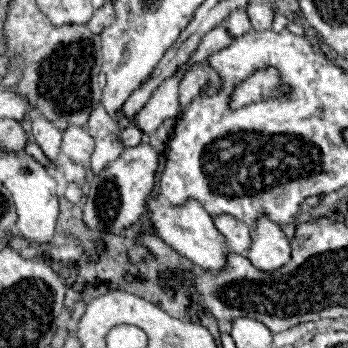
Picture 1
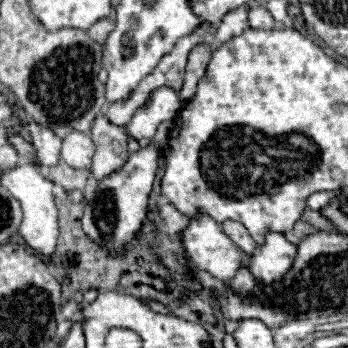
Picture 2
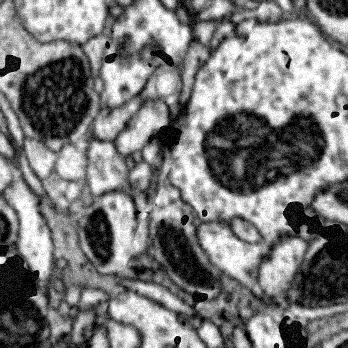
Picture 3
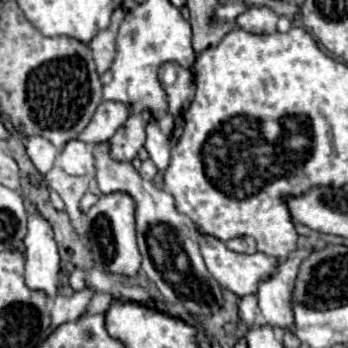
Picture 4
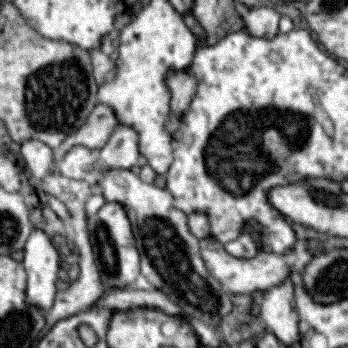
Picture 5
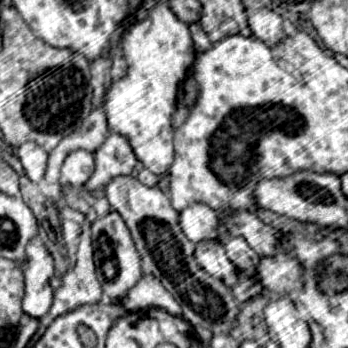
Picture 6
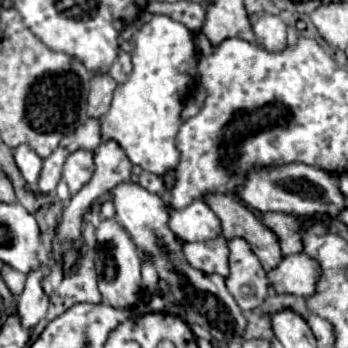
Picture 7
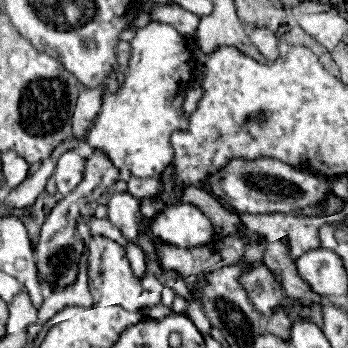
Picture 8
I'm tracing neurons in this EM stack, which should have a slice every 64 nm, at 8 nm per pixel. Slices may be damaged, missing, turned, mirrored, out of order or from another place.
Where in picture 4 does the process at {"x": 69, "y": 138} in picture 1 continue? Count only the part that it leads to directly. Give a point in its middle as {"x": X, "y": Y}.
{"x": 77, "y": 159}

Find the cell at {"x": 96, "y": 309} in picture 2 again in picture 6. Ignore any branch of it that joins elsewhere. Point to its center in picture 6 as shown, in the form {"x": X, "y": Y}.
{"x": 130, "y": 344}

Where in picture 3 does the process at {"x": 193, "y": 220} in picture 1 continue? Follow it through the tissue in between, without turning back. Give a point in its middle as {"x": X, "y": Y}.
{"x": 239, "y": 259}

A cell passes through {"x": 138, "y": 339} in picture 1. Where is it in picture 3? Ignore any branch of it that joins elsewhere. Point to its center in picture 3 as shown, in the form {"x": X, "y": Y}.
{"x": 123, "y": 339}

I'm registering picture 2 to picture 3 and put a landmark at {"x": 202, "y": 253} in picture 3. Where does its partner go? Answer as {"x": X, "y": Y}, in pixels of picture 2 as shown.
{"x": 196, "y": 262}

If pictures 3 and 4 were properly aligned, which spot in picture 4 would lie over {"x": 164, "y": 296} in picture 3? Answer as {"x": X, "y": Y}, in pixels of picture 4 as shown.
{"x": 158, "y": 305}

